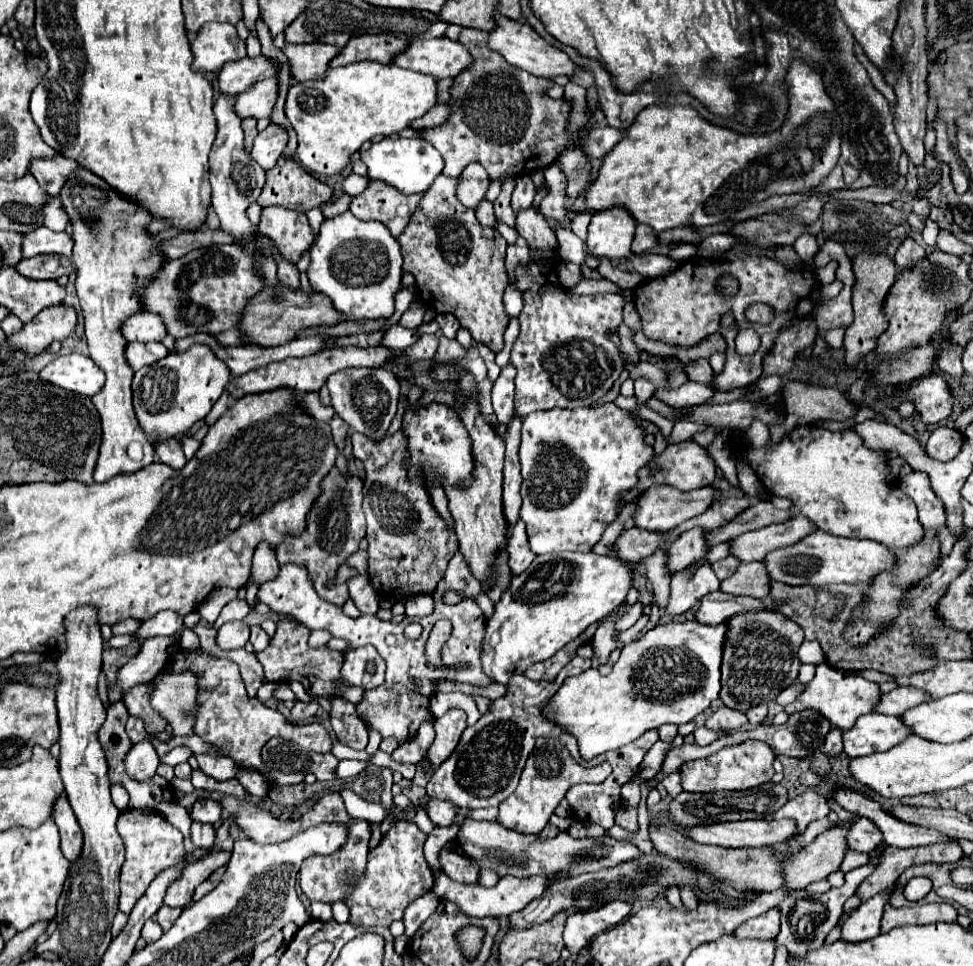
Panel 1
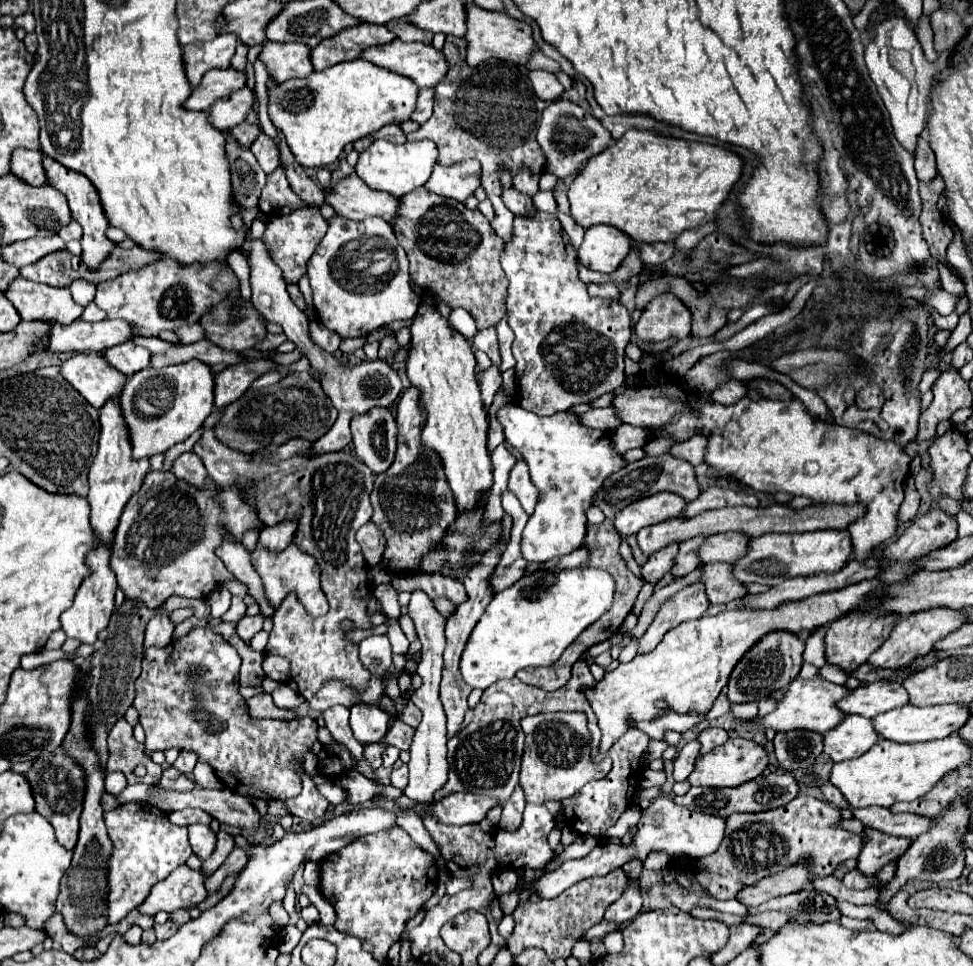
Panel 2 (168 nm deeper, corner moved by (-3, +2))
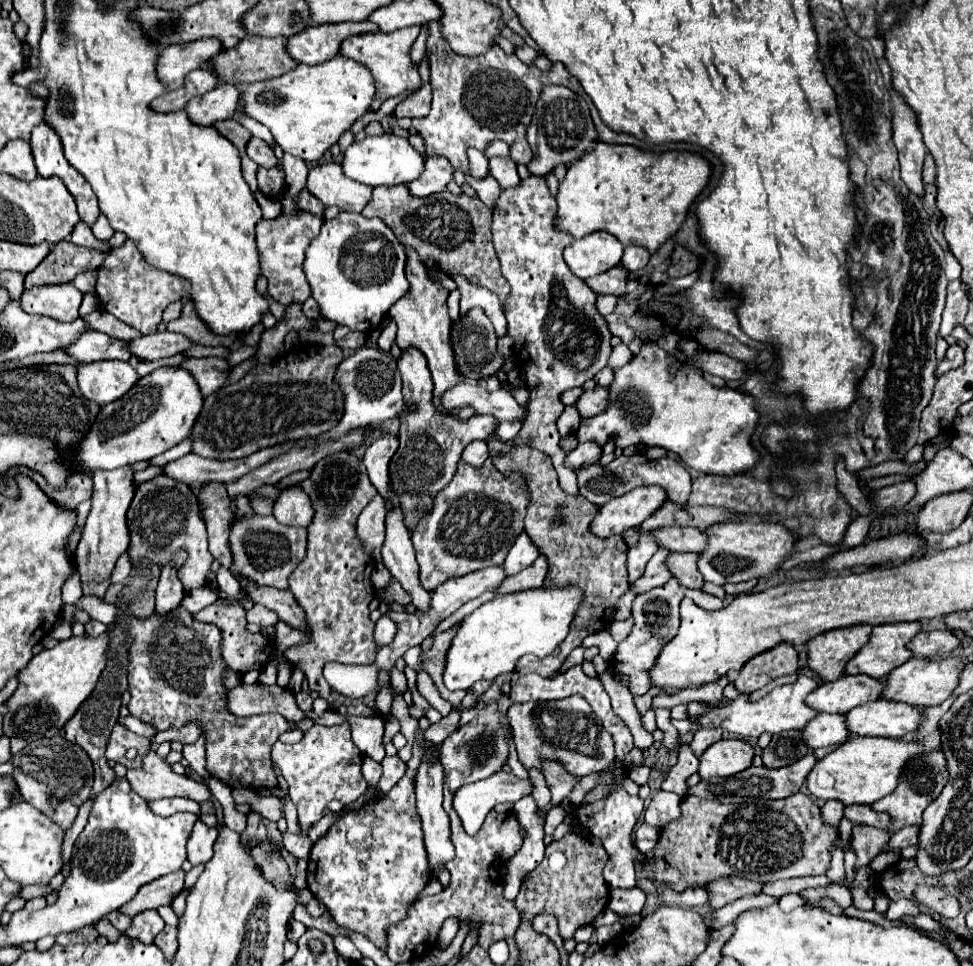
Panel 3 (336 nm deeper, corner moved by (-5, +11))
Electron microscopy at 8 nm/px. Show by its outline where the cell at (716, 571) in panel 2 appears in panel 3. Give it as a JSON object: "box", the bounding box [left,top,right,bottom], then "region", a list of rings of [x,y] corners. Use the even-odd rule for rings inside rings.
{"box":[666,554,706,588],"region":[[[672,554],[666,564],[672,570],[674,578],[678,578],[686,588],[702,588],[706,580],[700,576],[700,570],[696,570],[698,558],[698,554]]]}

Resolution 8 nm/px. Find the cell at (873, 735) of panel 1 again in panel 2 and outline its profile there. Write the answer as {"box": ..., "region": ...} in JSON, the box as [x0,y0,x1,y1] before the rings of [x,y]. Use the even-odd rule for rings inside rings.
{"box":[824,717,880,761],"region":[[[844,717],[834,729],[824,733],[824,753],[832,761],[846,761],[852,757],[860,757],[870,749],[880,737],[874,737],[874,729],[870,729],[870,719],[866,717]]]}

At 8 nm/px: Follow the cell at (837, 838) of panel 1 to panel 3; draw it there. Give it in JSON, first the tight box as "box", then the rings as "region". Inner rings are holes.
{"box":[706,876,764,908],"region":[[[728,876],[728,878],[720,878],[716,882],[710,882],[706,886],[712,894],[710,898],[710,906],[712,908],[722,908],[742,896],[752,896],[752,894],[760,894],[764,884],[754,882],[754,880],[744,880],[738,876]]]}

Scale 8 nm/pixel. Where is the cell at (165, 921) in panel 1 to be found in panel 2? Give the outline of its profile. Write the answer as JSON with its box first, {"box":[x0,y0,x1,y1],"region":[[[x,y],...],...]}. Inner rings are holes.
{"box":[154,921,178,941],"region":[[[166,921],[164,925],[154,925],[154,931],[156,931],[156,937],[158,937],[158,941],[164,941],[164,939],[168,939],[168,937],[172,937],[176,931],[178,931],[178,927],[176,927],[176,923],[172,923],[172,921]]]}

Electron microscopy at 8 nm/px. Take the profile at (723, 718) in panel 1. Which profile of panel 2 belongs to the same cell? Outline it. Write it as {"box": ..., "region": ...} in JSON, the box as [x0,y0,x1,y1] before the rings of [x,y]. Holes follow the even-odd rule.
{"box":[698,727,728,755],"region":[[[712,727],[712,729],[704,729],[704,731],[698,735],[698,743],[702,745],[700,753],[702,753],[702,755],[708,753],[710,749],[714,749],[714,747],[726,743],[726,739],[728,739],[728,733],[726,733],[724,729],[716,729],[716,727]]]}

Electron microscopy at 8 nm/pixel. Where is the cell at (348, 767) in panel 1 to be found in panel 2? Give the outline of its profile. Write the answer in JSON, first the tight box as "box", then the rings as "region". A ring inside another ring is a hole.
{"box":[364,742,386,769],"region":[[[383,742],[368,745],[364,749],[364,757],[372,763],[372,769],[378,769],[382,765],[382,753],[384,753],[384,749],[386,749],[386,745]]]}

